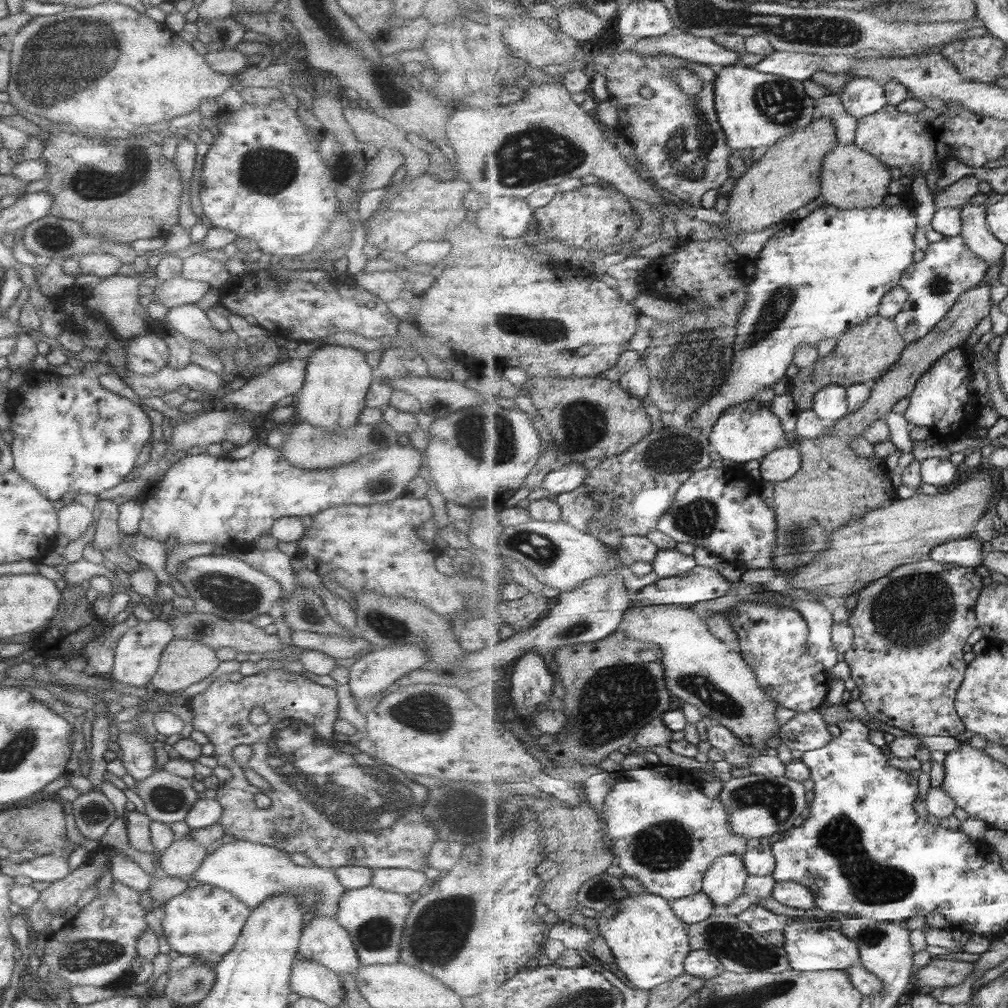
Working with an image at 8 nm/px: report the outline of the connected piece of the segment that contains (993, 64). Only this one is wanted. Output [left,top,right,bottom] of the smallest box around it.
[941,32,1007,84]

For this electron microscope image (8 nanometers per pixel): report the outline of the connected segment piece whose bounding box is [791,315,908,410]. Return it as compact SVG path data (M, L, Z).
M875 315L847 332L841 334L840 341L833 354L820 356L818 361L809 369L800 369L792 381L792 396L799 408L812 409L814 396L830 384L840 384L850 387L855 384L865 384L870 380L881 378L885 372L899 362L902 352L908 342L899 332L894 319Z

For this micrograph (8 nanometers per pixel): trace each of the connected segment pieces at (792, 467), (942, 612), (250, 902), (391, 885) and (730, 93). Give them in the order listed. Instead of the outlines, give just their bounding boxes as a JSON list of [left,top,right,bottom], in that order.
[[760,445,802,483],[844,559,984,737],[191,840,346,919],[369,868,430,895],[715,65,817,152]]

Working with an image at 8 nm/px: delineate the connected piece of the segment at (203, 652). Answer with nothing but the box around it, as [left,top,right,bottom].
[148,639,219,695]

